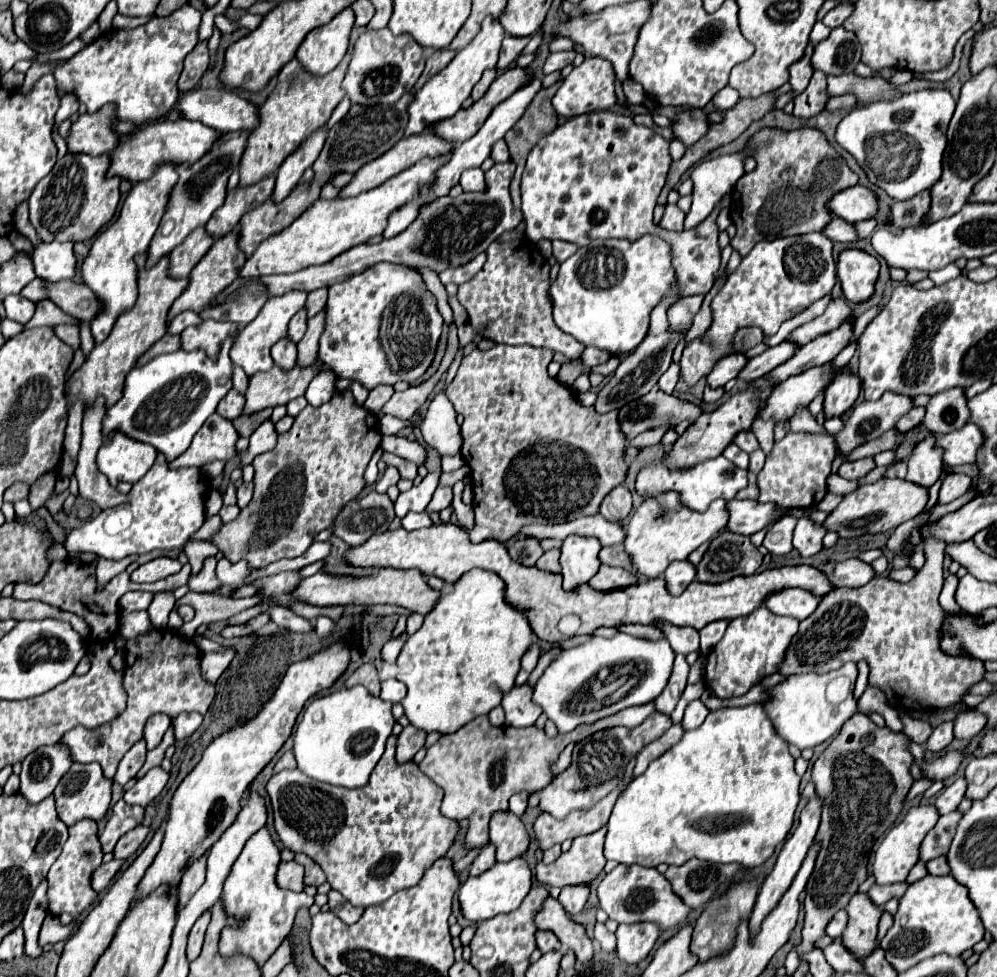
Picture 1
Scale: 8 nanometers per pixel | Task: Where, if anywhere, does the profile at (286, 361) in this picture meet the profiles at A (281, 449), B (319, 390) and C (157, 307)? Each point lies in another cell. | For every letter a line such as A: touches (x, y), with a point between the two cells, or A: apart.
A: apart
B: apart
C: apart

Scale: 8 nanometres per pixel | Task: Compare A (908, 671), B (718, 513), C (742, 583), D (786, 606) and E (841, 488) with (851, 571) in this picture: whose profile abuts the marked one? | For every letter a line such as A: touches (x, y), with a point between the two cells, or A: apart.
A: touches (854, 587)
B: apart
C: touches (829, 583)
D: apart
E: apart

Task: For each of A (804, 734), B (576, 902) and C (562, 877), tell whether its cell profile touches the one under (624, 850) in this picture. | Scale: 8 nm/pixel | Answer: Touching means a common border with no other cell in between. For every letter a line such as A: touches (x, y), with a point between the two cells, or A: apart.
A: touches (774, 725)
B: apart
C: touches (603, 844)

